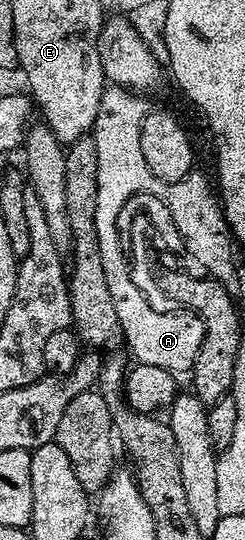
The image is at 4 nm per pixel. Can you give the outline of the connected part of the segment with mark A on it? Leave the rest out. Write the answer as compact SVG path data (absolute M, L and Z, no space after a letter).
M110 86L103 91L100 111L96 114L92 135L96 142L96 234L100 238L100 258L104 258L108 290L116 306L116 316L120 318L125 347L130 347L129 355L134 355L133 359L140 364L164 366L164 370L175 374L189 373L198 363L200 346L206 337L205 322L201 316L186 310L161 312L153 308L142 293L143 285L128 274L128 265L123 263L123 251L115 237L116 213L127 194L146 181L149 169L140 148L141 123L148 113L142 100L141 95Z

